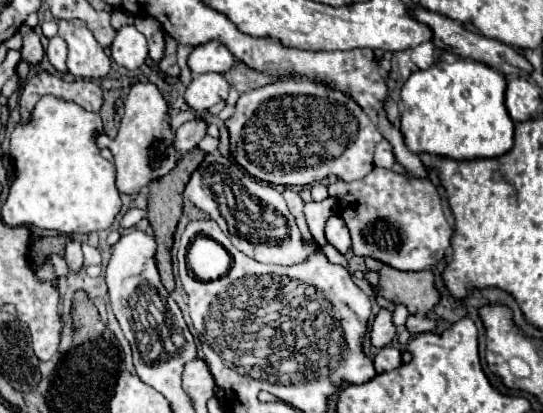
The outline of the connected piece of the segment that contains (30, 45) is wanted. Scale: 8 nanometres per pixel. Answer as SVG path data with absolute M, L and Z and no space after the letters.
M22 25L20 27L20 33L24 37L24 49L22 49L22 59L26 59L28 63L40 63L42 55L44 55L44 49L40 45L40 39L38 35L34 33L34 29L30 29L28 25Z

